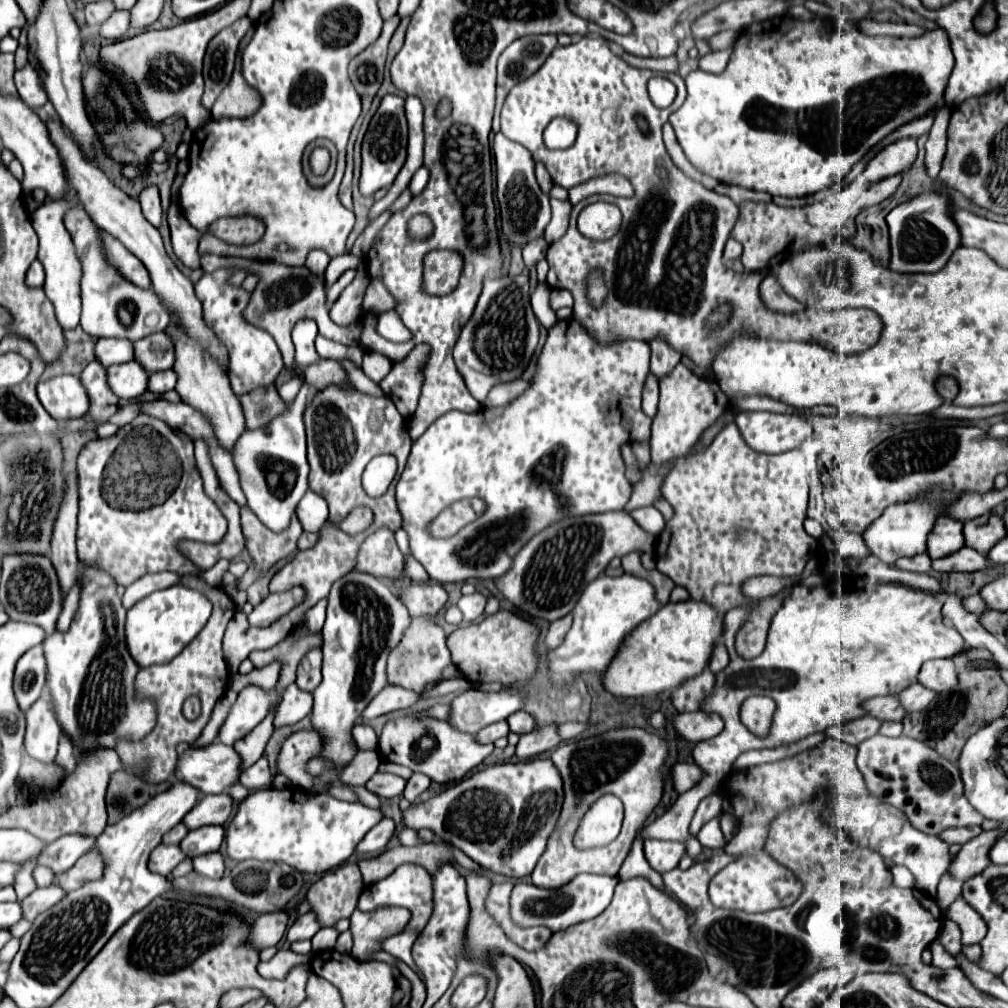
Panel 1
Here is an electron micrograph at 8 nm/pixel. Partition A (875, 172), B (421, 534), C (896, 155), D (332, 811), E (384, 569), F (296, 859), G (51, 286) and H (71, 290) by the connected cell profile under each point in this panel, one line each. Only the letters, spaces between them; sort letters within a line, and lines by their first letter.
A C
B
D F
E
G H

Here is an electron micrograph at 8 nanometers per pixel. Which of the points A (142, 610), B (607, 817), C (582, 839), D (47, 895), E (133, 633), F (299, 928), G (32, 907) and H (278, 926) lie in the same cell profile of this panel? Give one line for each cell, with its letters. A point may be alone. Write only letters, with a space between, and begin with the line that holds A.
A E
B C
D G
F
H

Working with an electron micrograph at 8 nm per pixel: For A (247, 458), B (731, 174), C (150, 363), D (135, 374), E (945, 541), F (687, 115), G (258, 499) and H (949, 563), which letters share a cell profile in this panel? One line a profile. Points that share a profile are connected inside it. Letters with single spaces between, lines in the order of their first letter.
A G
B F
C
D
E
H

